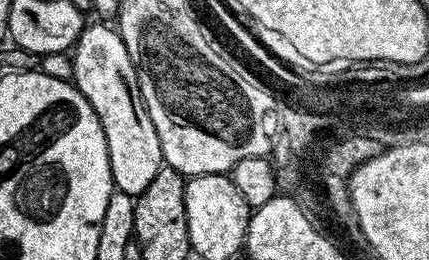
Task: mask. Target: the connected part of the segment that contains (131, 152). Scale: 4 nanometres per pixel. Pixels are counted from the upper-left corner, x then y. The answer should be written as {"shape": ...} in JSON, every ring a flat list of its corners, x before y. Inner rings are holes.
{"shape":[[95,23,92,27,91,24,84,26,79,41,73,48,73,60,73,82,91,102,91,107,103,126,112,184,118,190,138,197,145,185,157,177,164,161,161,141,157,137,157,129,153,129,153,121,141,97,135,63,129,57,129,49,125,49,125,41,114,26,106,27,103,23]]}

